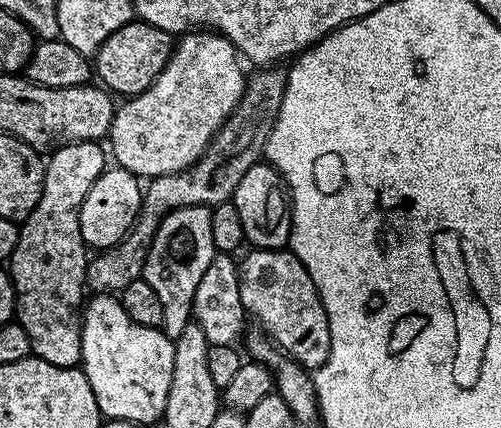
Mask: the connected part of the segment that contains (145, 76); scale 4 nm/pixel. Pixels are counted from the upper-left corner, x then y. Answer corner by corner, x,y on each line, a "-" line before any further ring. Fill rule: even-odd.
135,18
130,23
120,26
116,34
106,39
104,46
100,46
100,50
92,57
92,68
97,79
99,76
103,80
99,81
111,93
122,98
138,96
144,90
148,90
152,82
156,82
156,78
170,61
170,53
173,52
174,46
175,41
171,33

